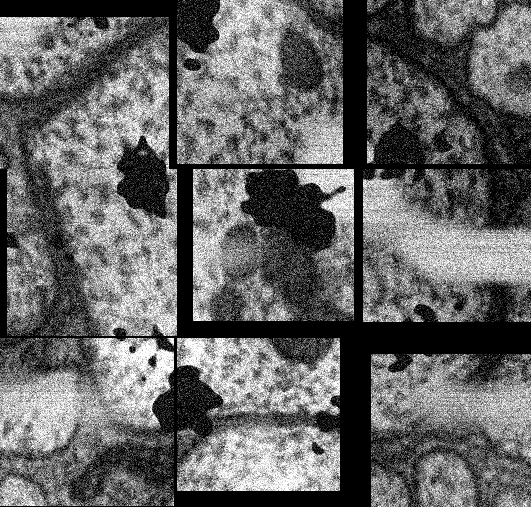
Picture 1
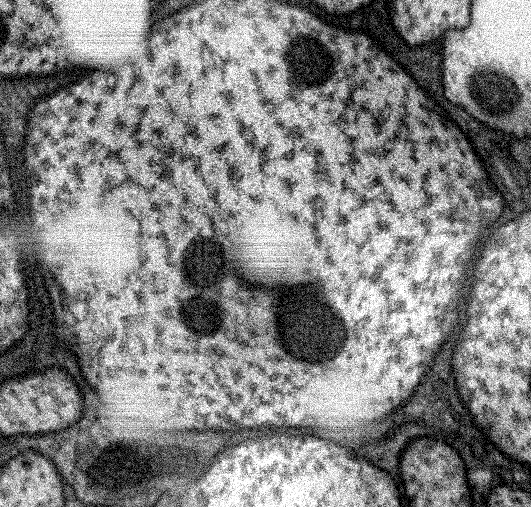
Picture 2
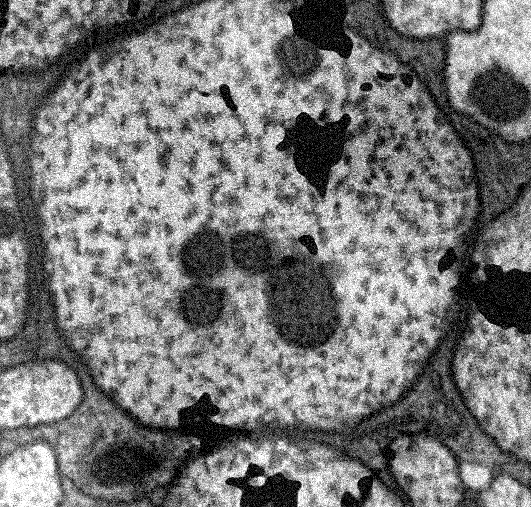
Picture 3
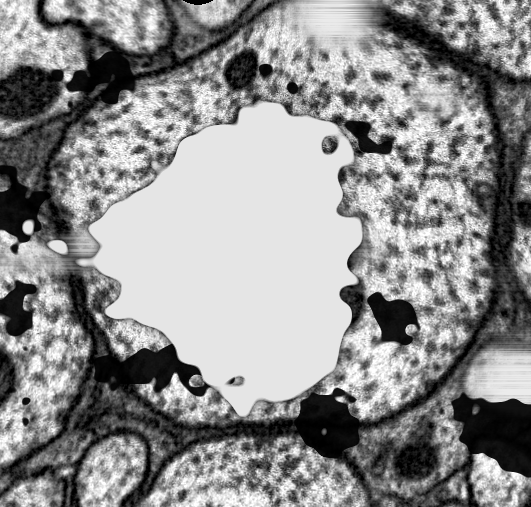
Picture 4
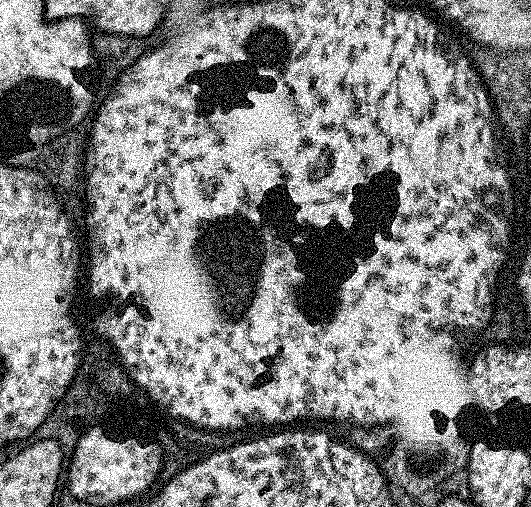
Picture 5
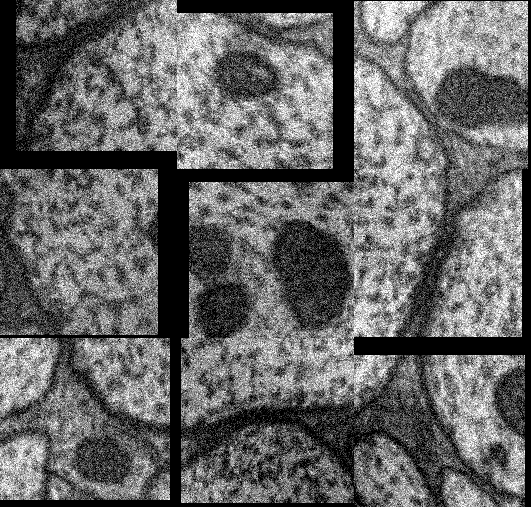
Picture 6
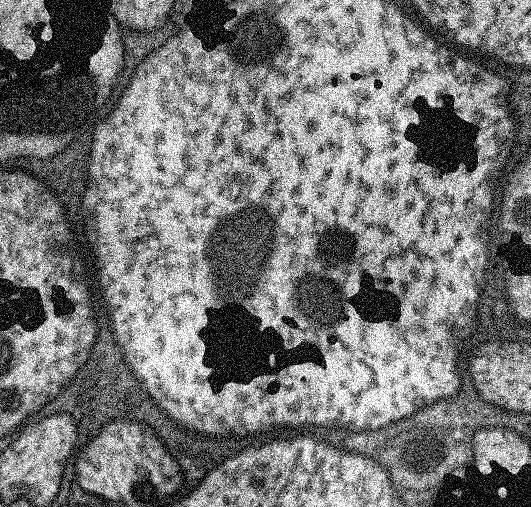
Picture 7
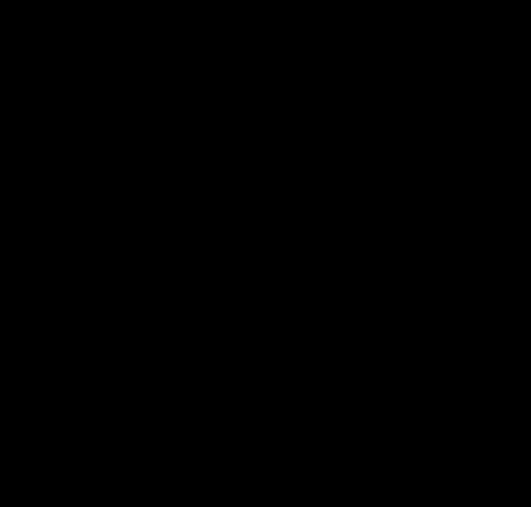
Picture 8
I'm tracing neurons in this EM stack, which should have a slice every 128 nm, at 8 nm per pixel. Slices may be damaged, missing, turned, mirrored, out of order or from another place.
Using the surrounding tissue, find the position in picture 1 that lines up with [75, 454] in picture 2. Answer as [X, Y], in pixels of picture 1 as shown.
[62, 471]

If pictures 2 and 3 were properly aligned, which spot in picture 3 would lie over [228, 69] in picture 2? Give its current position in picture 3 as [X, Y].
[230, 72]

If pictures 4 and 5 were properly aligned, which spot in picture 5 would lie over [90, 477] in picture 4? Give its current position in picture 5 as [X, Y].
[82, 465]

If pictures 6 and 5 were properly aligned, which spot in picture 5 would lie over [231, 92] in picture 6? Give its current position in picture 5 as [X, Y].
[289, 69]

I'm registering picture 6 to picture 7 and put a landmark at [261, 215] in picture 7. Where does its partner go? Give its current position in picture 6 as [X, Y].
[289, 221]

